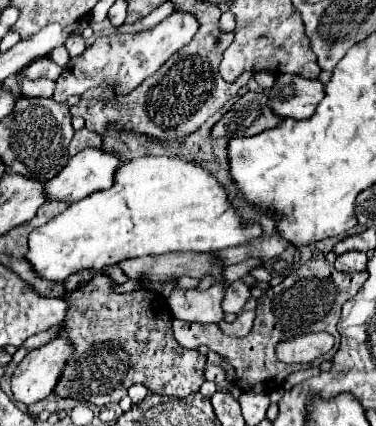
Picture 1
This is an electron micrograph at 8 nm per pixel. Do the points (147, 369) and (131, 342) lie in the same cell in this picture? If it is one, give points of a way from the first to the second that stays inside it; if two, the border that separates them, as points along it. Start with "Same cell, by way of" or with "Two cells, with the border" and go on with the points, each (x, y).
Same cell, by way of (151, 370)

